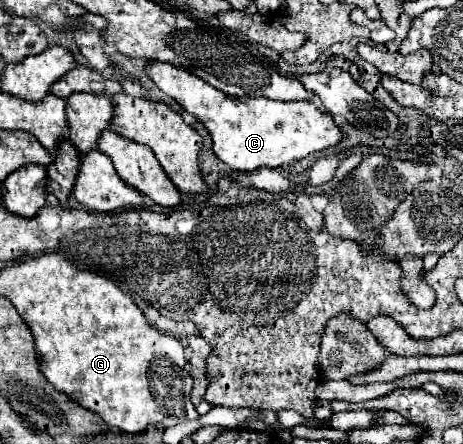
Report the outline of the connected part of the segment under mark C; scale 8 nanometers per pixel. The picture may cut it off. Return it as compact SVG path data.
M149 62L149 70L147 76L155 82L155 86L159 90L163 90L169 98L173 98L187 114L195 116L211 134L213 140L213 154L215 158L219 158L221 162L225 162L229 168L239 170L239 172L253 172L257 168L269 166L283 166L283 164L291 164L293 160L301 160L305 156L313 152L319 152L323 148L329 148L333 144L337 144L343 138L343 132L335 126L333 118L329 114L323 114L317 106L309 104L307 100L303 102L279 102L279 100L271 100L271 98L235 98L235 96L227 96L221 90L209 86L207 82L201 82L201 78L197 78L195 74L183 70L183 68L175 68L171 64L163 64L163 62Z

